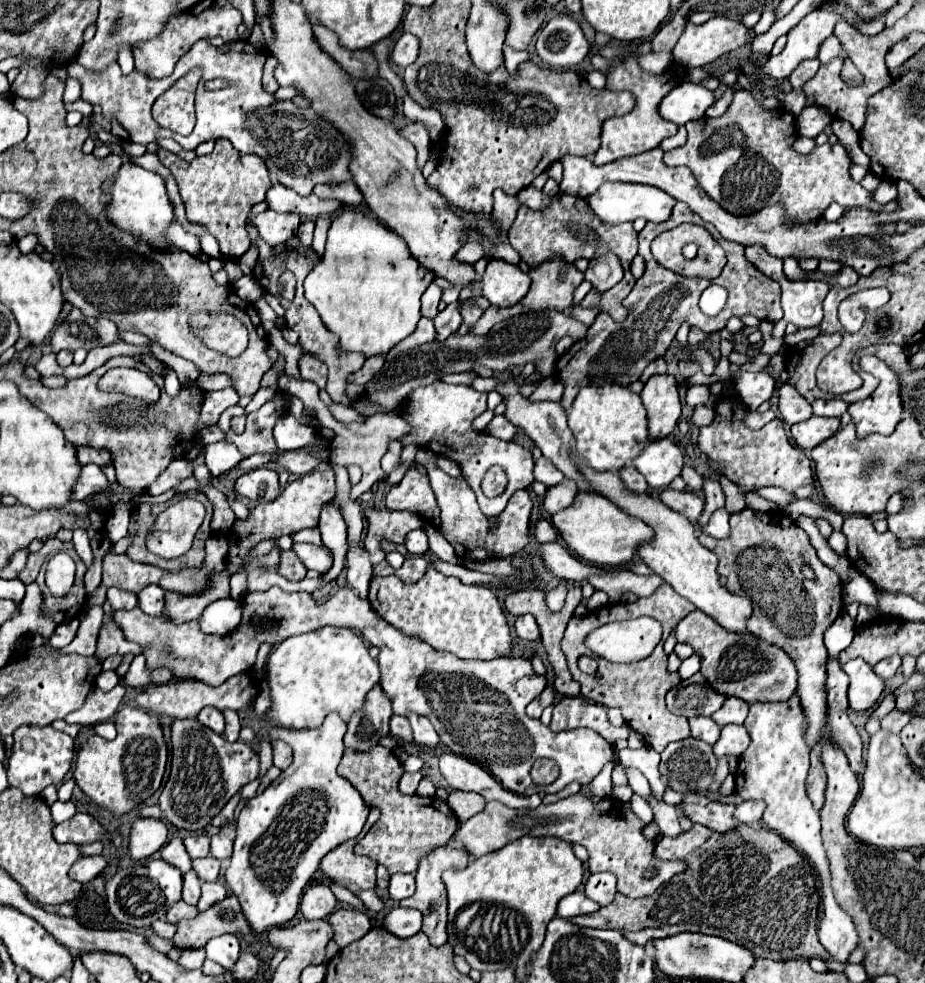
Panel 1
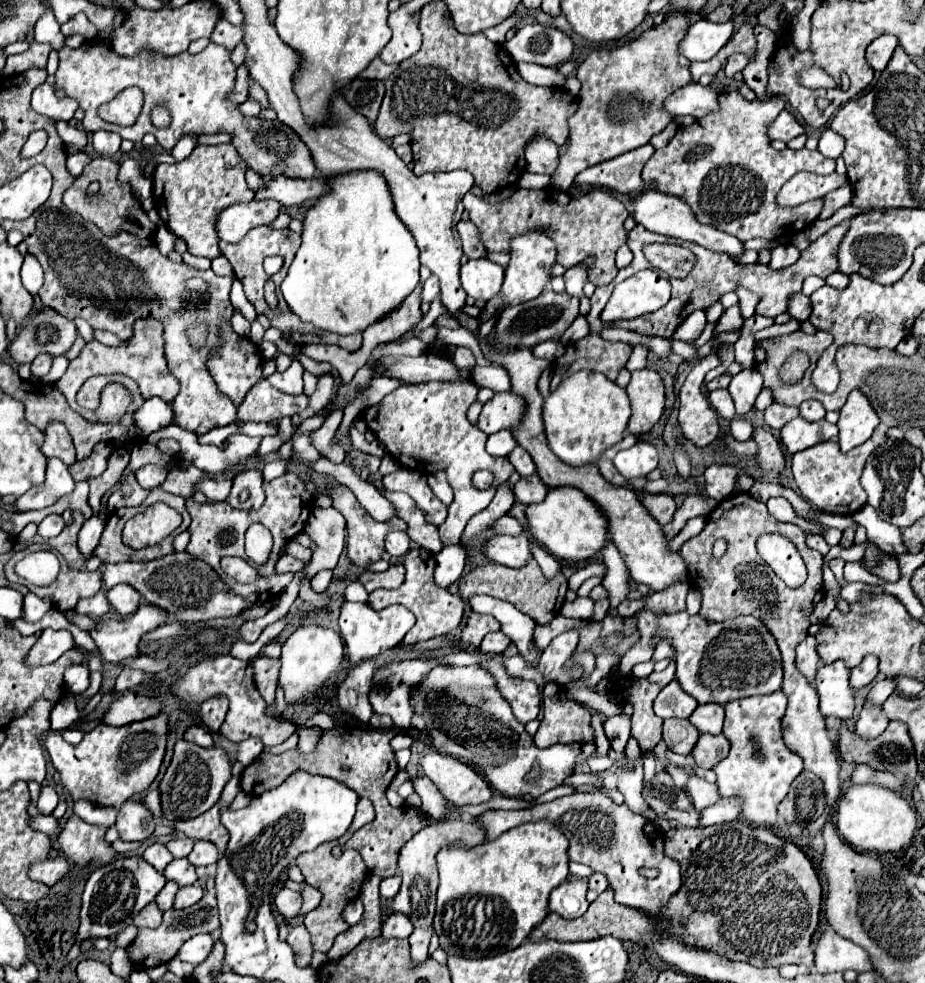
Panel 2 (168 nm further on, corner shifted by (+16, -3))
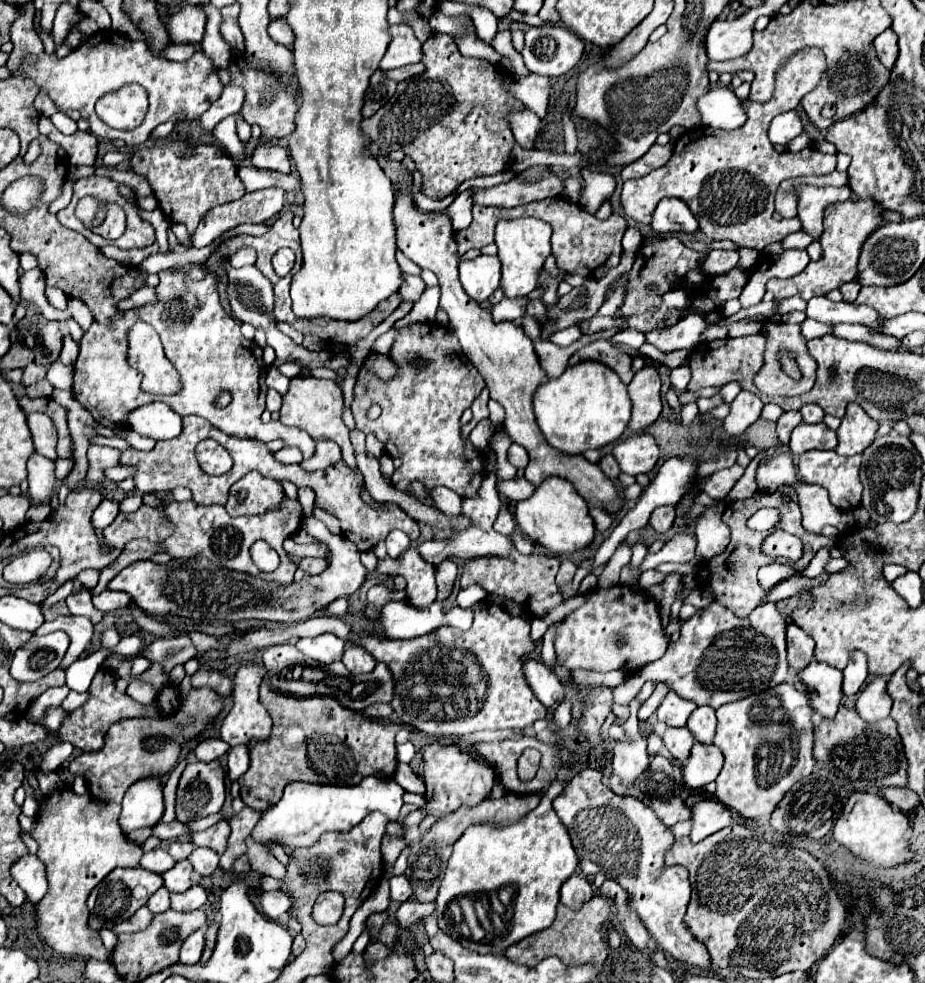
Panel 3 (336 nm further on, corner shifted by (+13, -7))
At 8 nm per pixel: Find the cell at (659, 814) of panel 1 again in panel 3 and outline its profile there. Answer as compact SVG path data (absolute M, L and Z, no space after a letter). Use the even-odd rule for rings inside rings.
M631 709L629 719L623 723L625 737L613 741L613 773L623 779L623 783L635 781L643 769L649 765L649 753L647 753L647 735L643 733L639 721L637 721L637 709Z

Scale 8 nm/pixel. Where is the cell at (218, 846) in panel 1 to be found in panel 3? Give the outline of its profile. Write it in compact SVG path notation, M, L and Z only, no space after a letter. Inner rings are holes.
M197 847L191 855L189 855L189 861L193 865L193 869L199 873L199 875L211 875L217 865L219 865L219 855L211 849L203 849L203 847Z

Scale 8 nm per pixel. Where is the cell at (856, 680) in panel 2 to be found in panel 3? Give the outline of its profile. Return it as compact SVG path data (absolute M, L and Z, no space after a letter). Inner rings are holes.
M853 651L847 667L843 669L843 693L847 697L855 695L861 689L861 685L865 683L865 679L867 679L867 659L865 659L865 653Z

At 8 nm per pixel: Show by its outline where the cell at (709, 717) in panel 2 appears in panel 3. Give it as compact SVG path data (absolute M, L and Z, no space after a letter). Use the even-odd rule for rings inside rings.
M697 707L687 721L687 729L693 733L693 737L705 745L713 741L715 727L717 727L717 717L713 707Z

